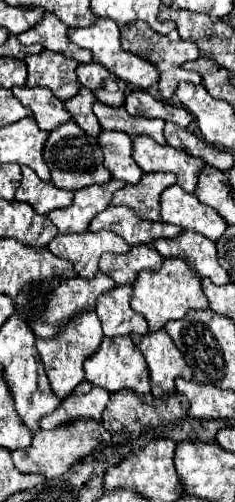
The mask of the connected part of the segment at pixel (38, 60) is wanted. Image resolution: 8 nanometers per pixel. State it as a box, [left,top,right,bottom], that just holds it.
[24,50,80,102]

